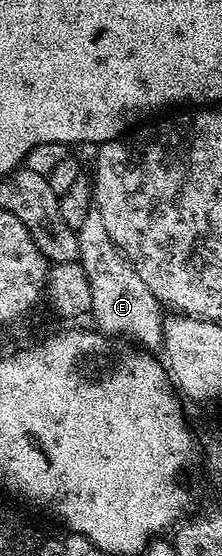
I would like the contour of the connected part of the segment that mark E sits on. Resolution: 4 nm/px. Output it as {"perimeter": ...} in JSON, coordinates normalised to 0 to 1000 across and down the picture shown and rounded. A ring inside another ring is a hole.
{"perimeter":[[[432,379],[405,381],[378,394],[378,405],[347,415],[351,468],[378,495],[392,496],[410,520],[401,561],[464,601],[536,599],[550,606],[590,606],[604,613],[658,621],[662,629],[694,631],[734,619],[730,583],[739,576],[734,550],[649,516],[631,495],[586,478],[563,459],[523,446],[468,408],[468,394]]]}

